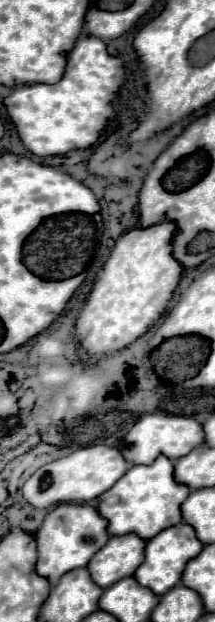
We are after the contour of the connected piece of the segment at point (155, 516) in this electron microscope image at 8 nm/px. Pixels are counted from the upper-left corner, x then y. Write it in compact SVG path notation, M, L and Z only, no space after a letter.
M158 456L148 466L132 466L108 492L98 498L98 512L108 520L108 532L112 536L136 532L140 538L150 540L164 528L182 522L180 504L188 498L190 488L172 480L172 460Z

